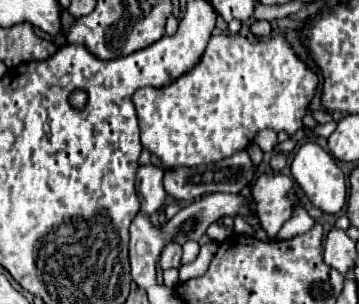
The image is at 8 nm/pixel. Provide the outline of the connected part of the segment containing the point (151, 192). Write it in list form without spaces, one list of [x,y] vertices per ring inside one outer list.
[[[141,165],[137,171],[137,183],[141,193],[141,213],[151,215],[159,211],[165,203],[165,189],[163,189],[163,169],[155,165]]]

